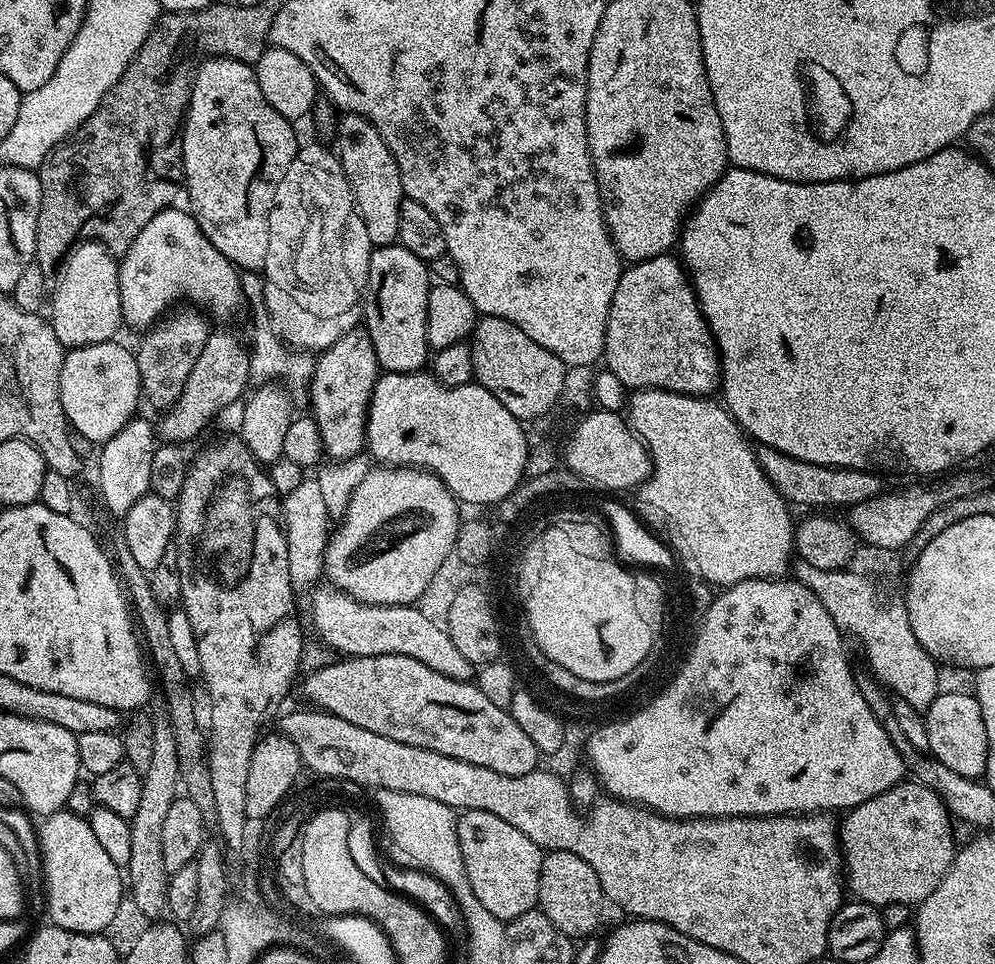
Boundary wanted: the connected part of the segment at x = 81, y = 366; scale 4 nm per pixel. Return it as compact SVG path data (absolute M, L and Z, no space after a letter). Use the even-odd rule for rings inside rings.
M113 338L106 342L69 348L64 353L60 375L62 410L71 431L77 437L85 436L96 446L102 446L137 415L136 407L142 404L138 362L131 347L119 344Z

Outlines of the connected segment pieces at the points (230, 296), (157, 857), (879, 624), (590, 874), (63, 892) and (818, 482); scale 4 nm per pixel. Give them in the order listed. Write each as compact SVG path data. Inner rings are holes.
M169 206L154 214L119 257L120 314L127 327L129 324L139 330L151 328L176 299L189 300L189 305L199 306L212 318L232 316L242 308L246 292L240 289L238 268L202 234L191 211L176 207Z
M167 711L151 713L150 719L154 730L154 758L150 761L150 767L142 773L142 798L138 801L138 810L134 810L130 818L130 862L126 866L126 884L130 889L133 906L145 916L145 921L156 922L168 908L170 880L166 862L162 862L162 822L166 819L170 806L176 801L181 770L176 732Z
M795 557L790 565L793 579L815 593L840 630L850 632L858 638L868 658L867 665L880 684L891 691L894 689L894 694L914 709L926 712L942 690L938 674L939 665L935 657L931 656L918 642L918 638L914 637L903 603L898 600L894 603L886 602L870 579L852 571L838 568L821 570L800 557ZM910 672L926 674L922 678L918 676L916 680L912 680Z
M549 851L542 862L538 878L538 908L562 930L573 938L588 938L600 924L600 915L606 909L604 891L598 882L598 874L578 854Z
M67 810L52 813L39 825L40 855L42 857L42 880L48 883L48 912L51 923L71 932L103 933L116 920L120 912L120 899L125 899L126 884L122 879L121 865L110 862L106 850L98 842L94 830L90 830L87 819L75 816Z
M765 447L759 449L758 455L766 478L770 478L770 482L784 495L789 505L801 504L808 508L804 510L847 510L855 504L865 504L886 488L886 484L879 480L881 477L867 468L831 468L814 462L802 462Z

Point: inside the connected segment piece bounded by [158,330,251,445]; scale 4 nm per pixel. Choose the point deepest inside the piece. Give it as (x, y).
(223, 369)

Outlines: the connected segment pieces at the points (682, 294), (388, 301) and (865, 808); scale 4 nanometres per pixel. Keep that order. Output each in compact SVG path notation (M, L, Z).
M675 255L638 260L621 271L618 290L614 290L614 298L610 302L602 360L608 363L605 364L607 371L614 373L618 382L622 382L628 390L661 388L687 396L711 397L719 389L720 351L716 349L716 340L700 309L692 281Z
M399 242L373 247L368 282L362 297L362 320L384 372L418 372L429 363L430 349L426 338L429 287L429 265L414 258L414 254Z
M901 782L895 784L890 790L886 790L882 794L878 794L874 798L870 798L866 802L862 802L857 808L847 809L846 815L839 821L838 835L842 845L842 859L846 869L846 884L857 901L866 904L875 904L877 908L883 910L887 904L907 904L909 906L919 906L920 903L930 894L934 894L934 890L938 886L938 882L942 882L942 878L950 870L952 860L957 854L958 843L956 844L956 836L952 833L953 817L950 815L947 806L944 805L940 795L927 786L915 782Z

